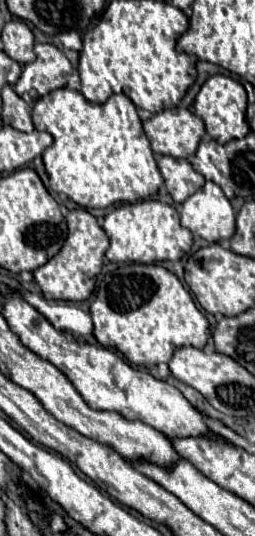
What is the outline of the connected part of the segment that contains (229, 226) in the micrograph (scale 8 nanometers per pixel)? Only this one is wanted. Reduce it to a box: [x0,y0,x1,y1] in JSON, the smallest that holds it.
[181,180,235,242]

